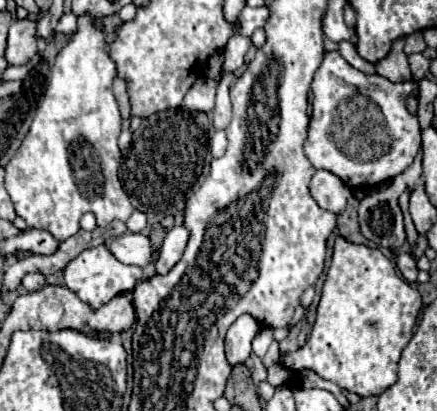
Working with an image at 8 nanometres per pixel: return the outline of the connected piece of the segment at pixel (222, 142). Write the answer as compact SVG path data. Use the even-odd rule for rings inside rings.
M215 131L213 137L211 137L211 153L213 157L221 157L227 149L227 139L225 139L225 133L223 131Z

